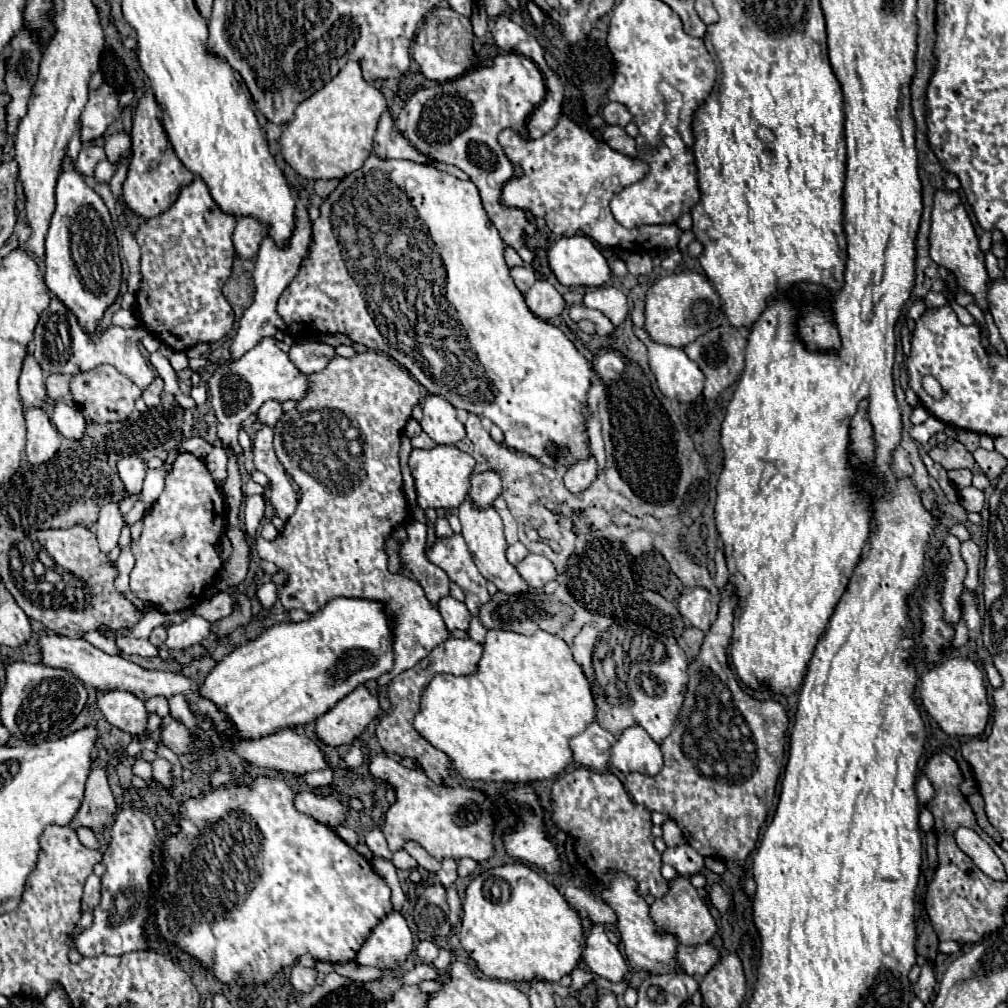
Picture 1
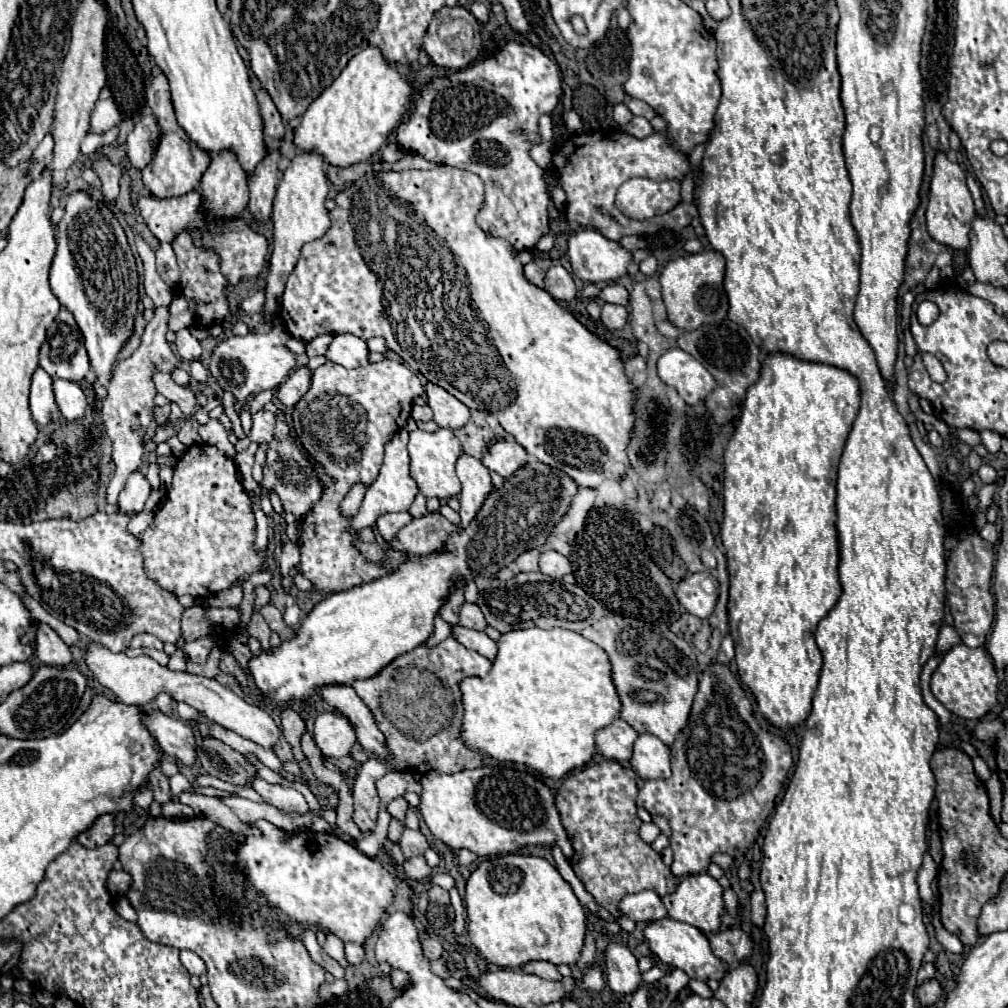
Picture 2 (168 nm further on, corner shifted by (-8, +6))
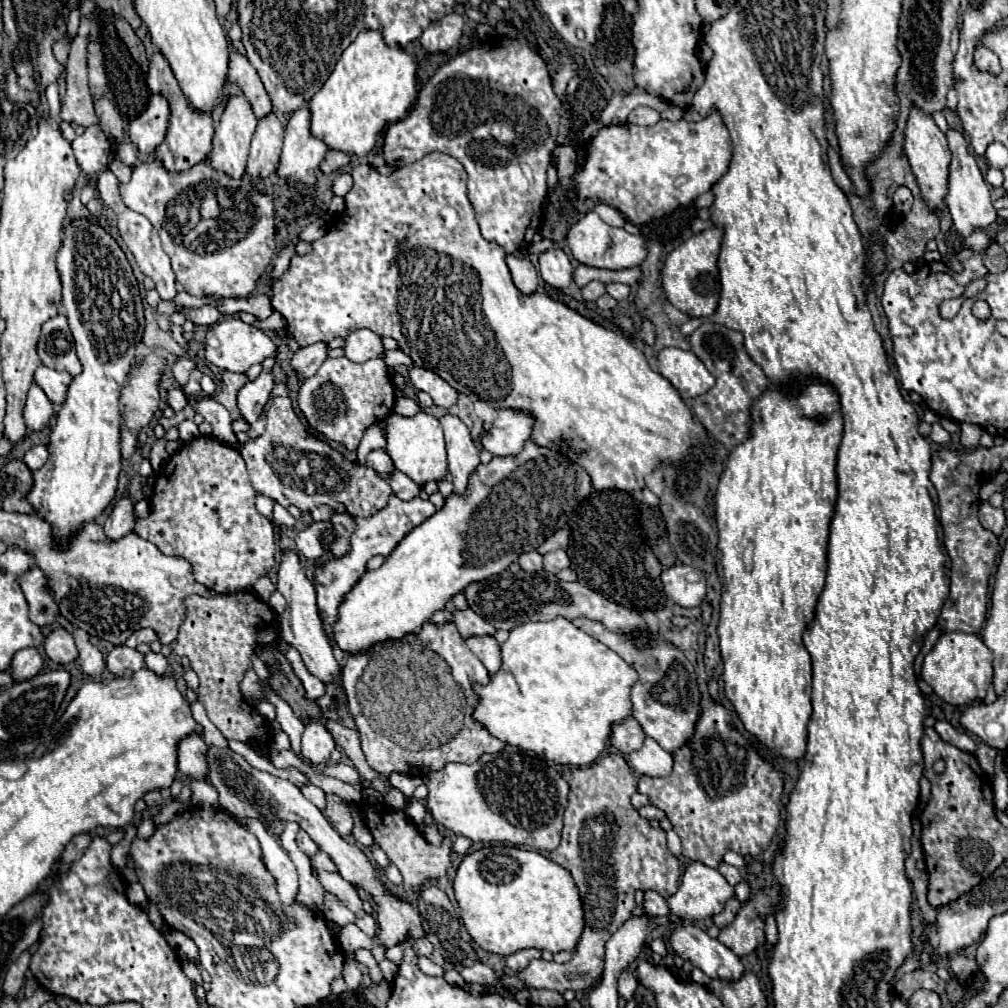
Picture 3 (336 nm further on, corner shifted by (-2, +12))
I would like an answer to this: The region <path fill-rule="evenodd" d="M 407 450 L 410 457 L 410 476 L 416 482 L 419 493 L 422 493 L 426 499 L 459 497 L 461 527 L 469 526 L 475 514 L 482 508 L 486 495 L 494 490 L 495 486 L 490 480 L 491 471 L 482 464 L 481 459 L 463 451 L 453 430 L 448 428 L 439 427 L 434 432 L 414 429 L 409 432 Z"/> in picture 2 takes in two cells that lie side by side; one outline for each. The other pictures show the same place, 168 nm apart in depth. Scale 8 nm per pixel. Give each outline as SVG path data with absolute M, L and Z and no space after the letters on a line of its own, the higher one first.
M439 427L434 432L425 432L414 429L409 432L407 450L410 457L410 476L416 482L419 493L426 499L459 497L461 484L456 474L456 462L463 448L453 430Z
M466 451L458 455L456 474L461 484L459 491L461 527L469 526L475 514L482 508L486 495L494 490L490 472L482 464L481 459L474 458L474 455Z

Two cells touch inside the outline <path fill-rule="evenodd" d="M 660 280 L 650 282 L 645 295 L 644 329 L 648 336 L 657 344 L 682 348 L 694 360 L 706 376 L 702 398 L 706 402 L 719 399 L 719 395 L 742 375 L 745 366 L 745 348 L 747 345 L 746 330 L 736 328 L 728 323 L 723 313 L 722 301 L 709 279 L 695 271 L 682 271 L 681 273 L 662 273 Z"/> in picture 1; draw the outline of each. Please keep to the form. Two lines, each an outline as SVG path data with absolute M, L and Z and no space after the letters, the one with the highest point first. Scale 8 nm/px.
M695 271L662 273L660 280L650 282L645 295L644 329L657 344L684 349L710 329L728 323L722 301L709 279Z
M727 323L718 326L718 328L710 329L710 332L706 332L684 348L684 352L690 357L690 360L694 360L706 376L702 395L706 402L719 399L719 395L742 375L745 366L746 345L746 330Z

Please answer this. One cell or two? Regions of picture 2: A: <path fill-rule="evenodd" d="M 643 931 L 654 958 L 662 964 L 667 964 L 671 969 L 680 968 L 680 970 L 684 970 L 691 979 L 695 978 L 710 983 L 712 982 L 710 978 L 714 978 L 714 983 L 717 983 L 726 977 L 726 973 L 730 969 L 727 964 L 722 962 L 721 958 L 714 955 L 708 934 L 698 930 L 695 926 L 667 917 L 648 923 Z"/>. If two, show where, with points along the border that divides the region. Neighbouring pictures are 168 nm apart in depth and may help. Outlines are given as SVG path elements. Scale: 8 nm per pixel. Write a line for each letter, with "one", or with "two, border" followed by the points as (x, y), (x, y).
A: one

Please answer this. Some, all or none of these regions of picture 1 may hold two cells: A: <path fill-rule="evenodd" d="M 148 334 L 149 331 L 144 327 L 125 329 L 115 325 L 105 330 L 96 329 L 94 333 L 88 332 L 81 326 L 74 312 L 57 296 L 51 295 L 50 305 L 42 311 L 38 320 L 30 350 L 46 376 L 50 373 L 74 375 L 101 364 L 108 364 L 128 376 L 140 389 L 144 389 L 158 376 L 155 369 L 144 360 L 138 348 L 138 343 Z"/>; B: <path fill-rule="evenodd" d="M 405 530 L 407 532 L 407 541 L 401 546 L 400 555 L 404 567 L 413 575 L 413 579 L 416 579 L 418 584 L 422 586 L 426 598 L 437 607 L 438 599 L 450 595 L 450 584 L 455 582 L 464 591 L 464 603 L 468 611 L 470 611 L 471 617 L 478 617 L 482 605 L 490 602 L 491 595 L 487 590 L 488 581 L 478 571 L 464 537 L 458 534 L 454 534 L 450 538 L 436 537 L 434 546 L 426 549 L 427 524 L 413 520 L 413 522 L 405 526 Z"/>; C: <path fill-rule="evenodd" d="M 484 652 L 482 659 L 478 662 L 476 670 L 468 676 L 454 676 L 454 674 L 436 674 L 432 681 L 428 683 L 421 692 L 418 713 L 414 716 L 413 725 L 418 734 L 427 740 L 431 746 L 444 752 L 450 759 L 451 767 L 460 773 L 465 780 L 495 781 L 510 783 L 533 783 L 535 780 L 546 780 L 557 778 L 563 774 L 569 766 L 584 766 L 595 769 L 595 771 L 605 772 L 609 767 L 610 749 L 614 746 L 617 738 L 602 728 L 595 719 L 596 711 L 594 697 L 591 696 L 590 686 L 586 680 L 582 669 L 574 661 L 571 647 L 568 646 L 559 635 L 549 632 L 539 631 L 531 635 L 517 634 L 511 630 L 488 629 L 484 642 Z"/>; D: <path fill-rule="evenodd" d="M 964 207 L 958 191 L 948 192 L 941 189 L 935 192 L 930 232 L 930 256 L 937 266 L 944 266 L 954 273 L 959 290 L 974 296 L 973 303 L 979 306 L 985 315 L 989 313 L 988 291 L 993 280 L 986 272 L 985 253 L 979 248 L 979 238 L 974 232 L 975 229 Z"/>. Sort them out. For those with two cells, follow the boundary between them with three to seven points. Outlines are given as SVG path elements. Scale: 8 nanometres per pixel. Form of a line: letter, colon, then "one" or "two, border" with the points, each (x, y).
A: one
B: two, border (426, 549), (424, 551), (426, 556), (451, 581)
C: two, border (595, 720), (568, 741), (573, 763)
D: one

